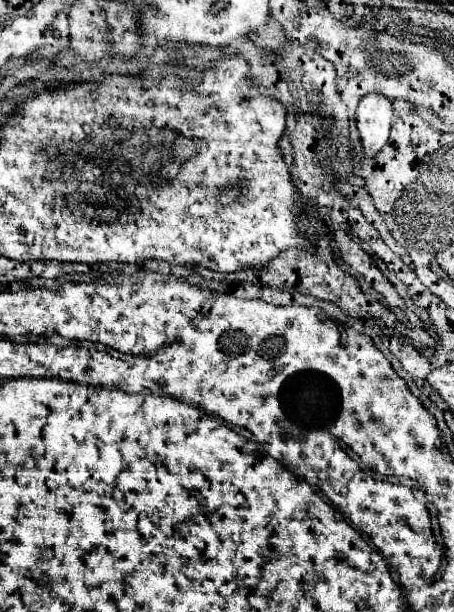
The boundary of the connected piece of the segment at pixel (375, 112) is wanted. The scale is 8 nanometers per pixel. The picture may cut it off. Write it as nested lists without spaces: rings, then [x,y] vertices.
[[[381,94],[363,96],[357,106],[355,120],[365,158],[375,158],[389,140],[389,128],[393,122],[391,100]]]

